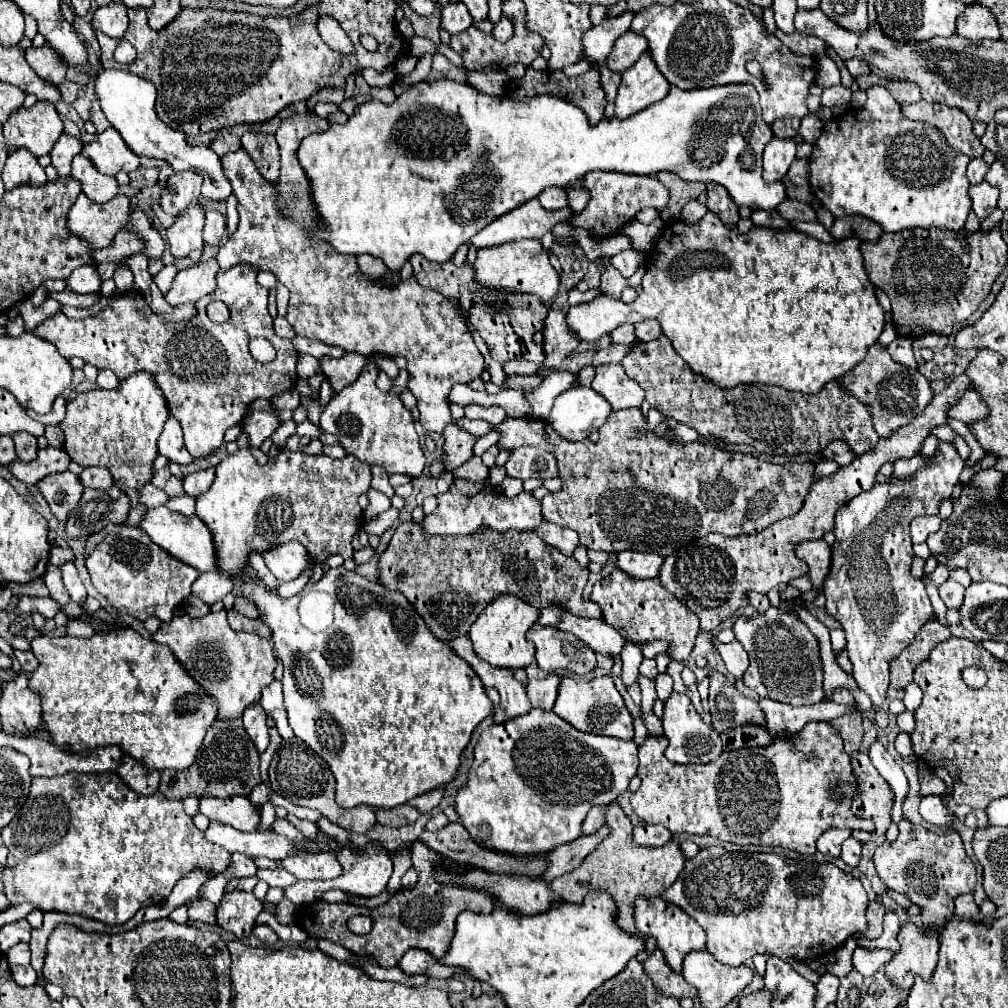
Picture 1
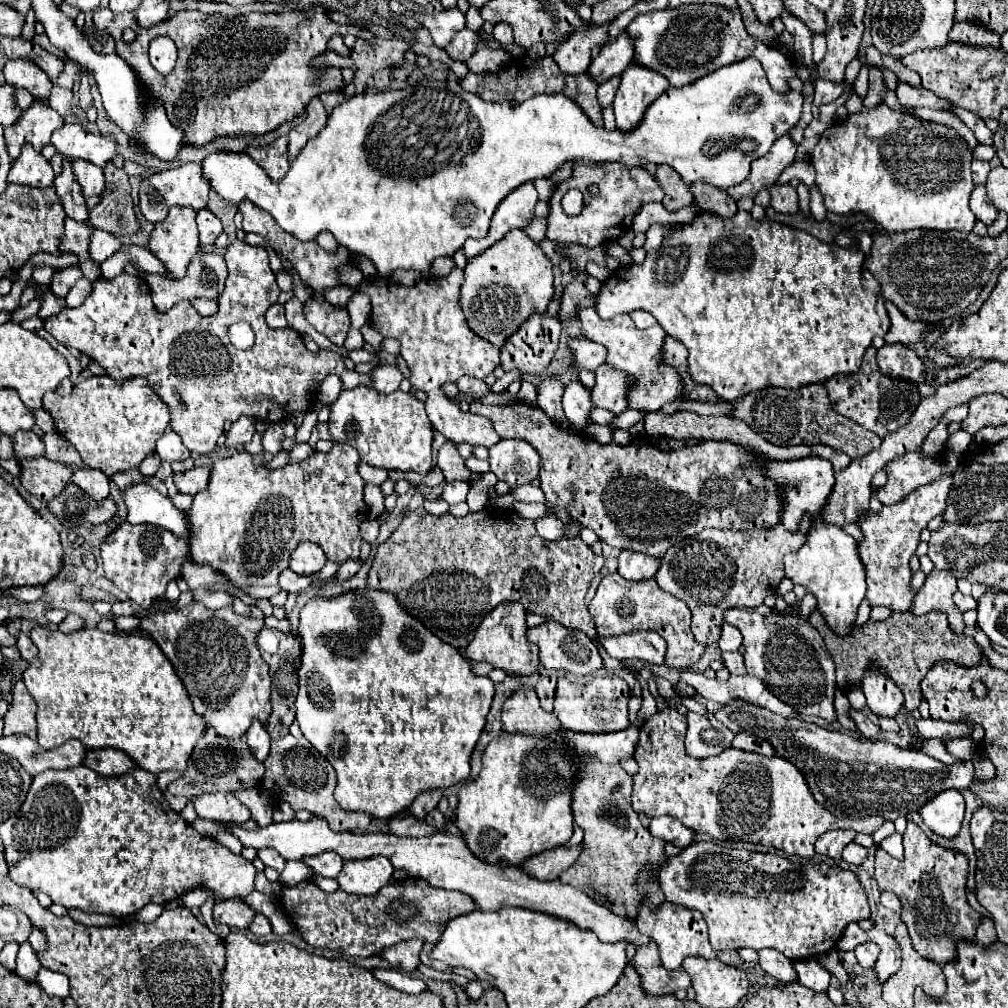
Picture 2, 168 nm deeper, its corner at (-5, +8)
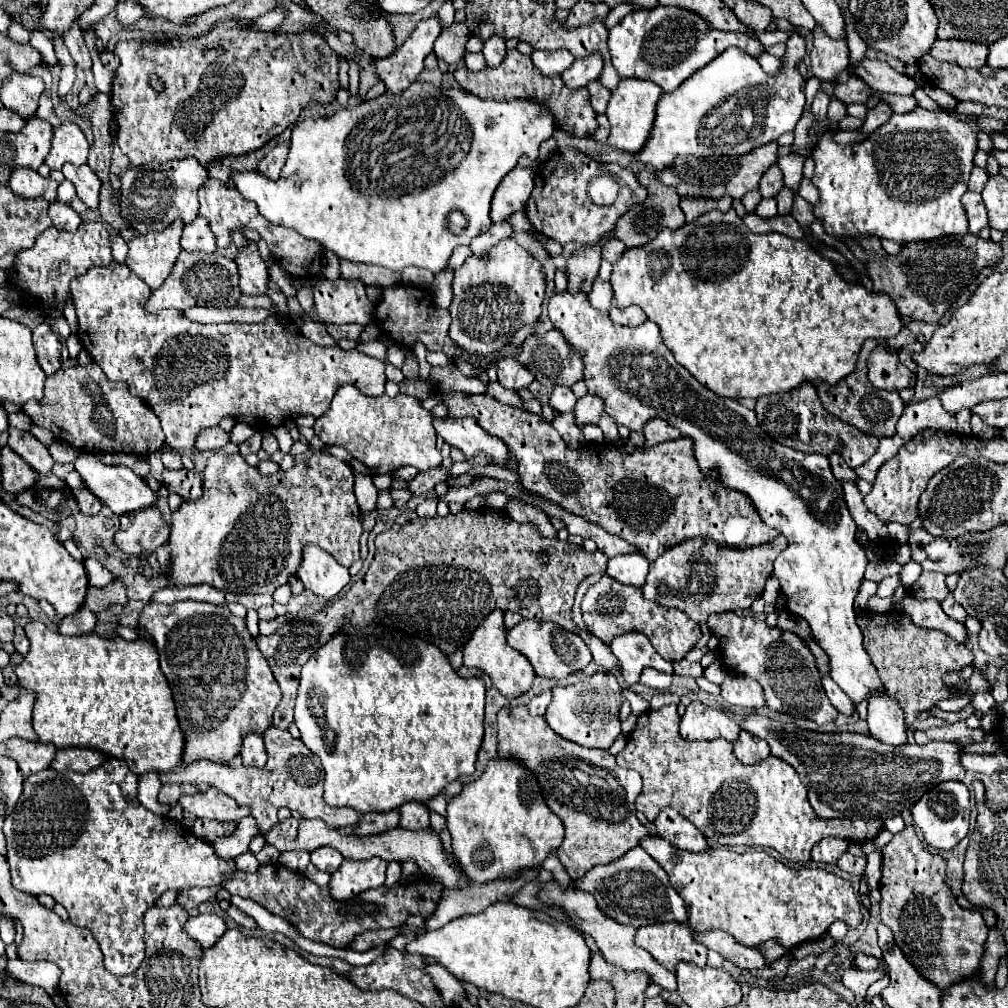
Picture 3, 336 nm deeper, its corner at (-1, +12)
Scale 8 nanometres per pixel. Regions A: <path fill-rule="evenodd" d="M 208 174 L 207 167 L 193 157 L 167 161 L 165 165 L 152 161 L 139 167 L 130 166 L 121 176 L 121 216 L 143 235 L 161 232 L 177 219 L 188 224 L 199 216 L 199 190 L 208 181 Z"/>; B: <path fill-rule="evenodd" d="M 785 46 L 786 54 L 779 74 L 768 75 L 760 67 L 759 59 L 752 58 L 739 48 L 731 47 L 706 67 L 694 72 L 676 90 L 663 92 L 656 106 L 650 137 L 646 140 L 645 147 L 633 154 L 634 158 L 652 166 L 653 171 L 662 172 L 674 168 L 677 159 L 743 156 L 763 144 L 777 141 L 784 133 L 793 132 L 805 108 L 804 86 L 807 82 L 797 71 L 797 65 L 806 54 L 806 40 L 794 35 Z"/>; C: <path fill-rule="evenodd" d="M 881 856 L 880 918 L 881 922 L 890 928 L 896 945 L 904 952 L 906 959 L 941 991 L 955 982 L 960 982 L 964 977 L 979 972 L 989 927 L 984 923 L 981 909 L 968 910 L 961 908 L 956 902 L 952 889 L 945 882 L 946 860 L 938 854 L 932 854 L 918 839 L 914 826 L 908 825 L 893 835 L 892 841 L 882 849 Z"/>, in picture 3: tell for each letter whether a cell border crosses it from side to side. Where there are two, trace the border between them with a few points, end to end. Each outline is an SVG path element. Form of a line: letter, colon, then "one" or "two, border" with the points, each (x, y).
A: one
B: one
C: one

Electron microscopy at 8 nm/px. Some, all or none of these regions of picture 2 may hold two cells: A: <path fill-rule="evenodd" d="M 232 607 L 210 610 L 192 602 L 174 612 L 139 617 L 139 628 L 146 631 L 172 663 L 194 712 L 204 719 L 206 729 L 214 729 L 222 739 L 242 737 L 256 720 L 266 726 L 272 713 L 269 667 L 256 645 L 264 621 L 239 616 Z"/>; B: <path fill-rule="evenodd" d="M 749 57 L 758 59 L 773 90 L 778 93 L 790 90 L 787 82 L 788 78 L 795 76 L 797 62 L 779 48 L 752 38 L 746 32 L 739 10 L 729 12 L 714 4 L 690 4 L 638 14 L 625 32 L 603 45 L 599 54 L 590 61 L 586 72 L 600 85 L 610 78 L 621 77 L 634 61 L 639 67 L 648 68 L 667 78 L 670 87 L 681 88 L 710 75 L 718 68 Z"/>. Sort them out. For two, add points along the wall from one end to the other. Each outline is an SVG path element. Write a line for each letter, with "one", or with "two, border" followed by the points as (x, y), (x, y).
A: one
B: two, border (625, 31), (631, 43), (631, 60)

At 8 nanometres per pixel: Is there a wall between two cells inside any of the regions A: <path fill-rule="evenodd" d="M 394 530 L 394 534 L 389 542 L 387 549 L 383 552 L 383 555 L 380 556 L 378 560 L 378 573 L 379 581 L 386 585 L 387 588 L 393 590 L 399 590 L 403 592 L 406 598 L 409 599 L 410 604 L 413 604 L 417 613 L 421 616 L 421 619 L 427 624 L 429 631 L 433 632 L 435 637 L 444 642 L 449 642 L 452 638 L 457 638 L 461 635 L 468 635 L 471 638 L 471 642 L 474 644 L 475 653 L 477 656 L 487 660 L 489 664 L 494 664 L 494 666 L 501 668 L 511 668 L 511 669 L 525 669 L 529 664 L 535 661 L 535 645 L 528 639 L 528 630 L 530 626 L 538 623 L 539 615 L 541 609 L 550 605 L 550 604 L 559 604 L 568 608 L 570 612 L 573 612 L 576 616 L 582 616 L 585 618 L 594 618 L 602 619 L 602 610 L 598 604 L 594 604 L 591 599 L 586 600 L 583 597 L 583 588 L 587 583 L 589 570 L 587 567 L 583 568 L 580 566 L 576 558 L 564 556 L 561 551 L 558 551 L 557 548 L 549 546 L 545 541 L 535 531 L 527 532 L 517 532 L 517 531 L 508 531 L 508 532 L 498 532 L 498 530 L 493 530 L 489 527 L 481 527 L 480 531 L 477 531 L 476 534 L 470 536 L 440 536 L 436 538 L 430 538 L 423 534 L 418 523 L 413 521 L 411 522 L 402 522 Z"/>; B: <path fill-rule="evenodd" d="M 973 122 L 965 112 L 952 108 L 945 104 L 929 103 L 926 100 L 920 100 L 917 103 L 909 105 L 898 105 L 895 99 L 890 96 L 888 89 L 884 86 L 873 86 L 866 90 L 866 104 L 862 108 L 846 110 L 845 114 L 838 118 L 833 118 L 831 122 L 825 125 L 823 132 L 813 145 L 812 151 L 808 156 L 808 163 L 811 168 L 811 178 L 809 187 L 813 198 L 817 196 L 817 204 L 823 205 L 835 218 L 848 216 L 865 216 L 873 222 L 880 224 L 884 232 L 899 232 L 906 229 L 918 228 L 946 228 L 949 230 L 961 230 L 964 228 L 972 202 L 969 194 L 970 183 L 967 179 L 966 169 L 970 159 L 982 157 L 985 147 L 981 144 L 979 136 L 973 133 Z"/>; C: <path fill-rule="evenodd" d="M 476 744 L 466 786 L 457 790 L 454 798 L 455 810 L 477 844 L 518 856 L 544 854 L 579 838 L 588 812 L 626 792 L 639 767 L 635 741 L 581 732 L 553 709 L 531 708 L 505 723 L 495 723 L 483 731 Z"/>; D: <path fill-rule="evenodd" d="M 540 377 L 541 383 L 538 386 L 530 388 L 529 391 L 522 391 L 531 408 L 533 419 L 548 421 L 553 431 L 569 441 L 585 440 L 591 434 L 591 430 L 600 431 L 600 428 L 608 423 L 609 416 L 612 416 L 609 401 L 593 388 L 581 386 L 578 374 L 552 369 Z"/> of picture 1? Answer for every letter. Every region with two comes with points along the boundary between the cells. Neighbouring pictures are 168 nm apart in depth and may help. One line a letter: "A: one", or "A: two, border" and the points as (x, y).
A: two, border (540, 609), (513, 593), (497, 595), (480, 611), (471, 624), (468, 634)
B: two, border (900, 105), (899, 109), (904, 115), (933, 125), (949, 144), (969, 159)
C: one
D: two, border (579, 385), (571, 387), (554, 401), (548, 415), (548, 420)

